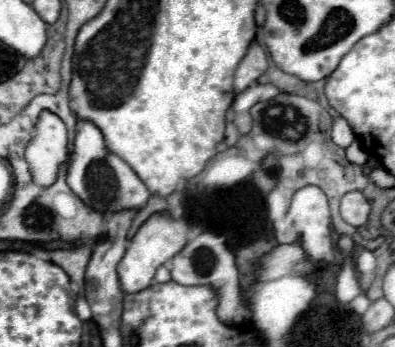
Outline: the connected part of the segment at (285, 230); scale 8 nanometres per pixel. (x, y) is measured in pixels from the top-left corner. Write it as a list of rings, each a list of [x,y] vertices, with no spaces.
[[[305,186],[295,192],[295,196],[291,200],[291,208],[283,216],[283,220],[280,220],[280,236],[276,237],[276,241],[278,243],[291,242],[299,234],[303,236],[303,248],[307,248],[307,254],[313,260],[319,260],[319,262],[333,260],[335,246],[331,240],[331,214],[329,214],[329,206],[327,206],[327,196],[317,186]]]

